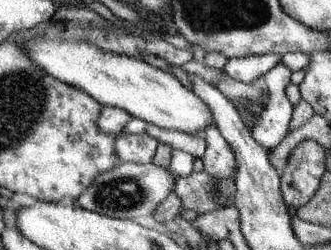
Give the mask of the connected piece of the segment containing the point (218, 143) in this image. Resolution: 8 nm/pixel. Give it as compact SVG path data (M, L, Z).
M216 124L208 125L204 132L203 136L207 143L205 155L202 158L204 170L212 177L232 177L237 163L230 144L218 131Z

